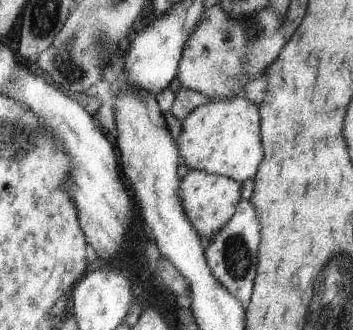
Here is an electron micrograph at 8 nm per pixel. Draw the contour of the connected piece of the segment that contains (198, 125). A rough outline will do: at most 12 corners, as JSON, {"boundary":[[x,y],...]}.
{"boundary":[[211,99],[176,141],[189,170],[246,182],[264,160],[260,107]]}

